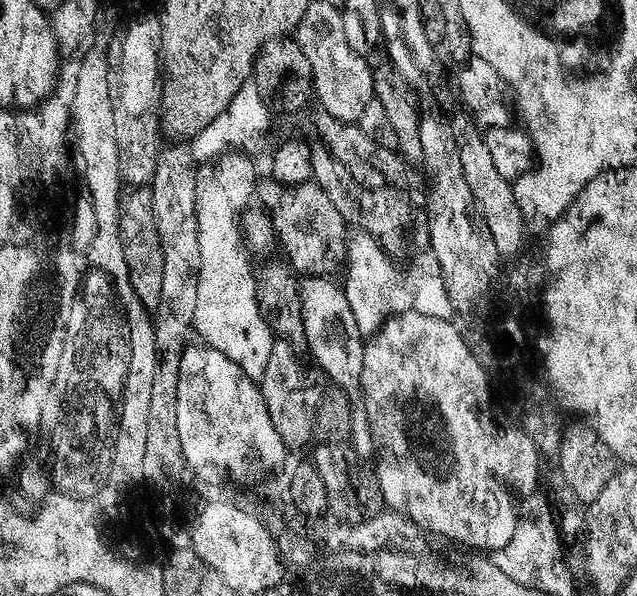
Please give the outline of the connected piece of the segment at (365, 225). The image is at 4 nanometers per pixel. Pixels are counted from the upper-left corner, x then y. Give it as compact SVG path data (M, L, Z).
M316 143L311 149L311 175L314 183L325 190L333 206L337 206L341 218L352 229L367 232L392 258L399 258L406 250L407 236L403 231L411 220L411 204L403 197L406 195L402 191L392 190L387 186L377 190L365 190L365 186L357 186L357 182L353 182L350 167L333 158L333 154L329 154L329 150L320 143Z

